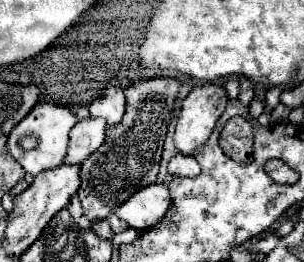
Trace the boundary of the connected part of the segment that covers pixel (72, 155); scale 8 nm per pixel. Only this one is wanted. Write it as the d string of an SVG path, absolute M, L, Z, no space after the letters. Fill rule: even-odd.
M85 119L73 125L69 133L69 149L63 157L65 165L81 165L105 139L105 121L103 119Z

